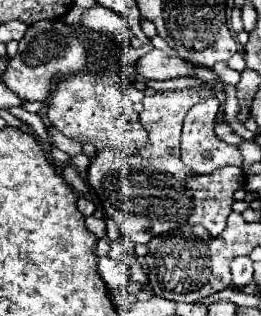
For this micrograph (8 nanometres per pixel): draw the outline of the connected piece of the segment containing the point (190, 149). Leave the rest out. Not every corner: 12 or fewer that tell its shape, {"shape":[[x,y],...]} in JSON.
{"shape":[[219,98],[185,116],[181,162],[195,174],[243,168],[241,152],[213,132]]}

